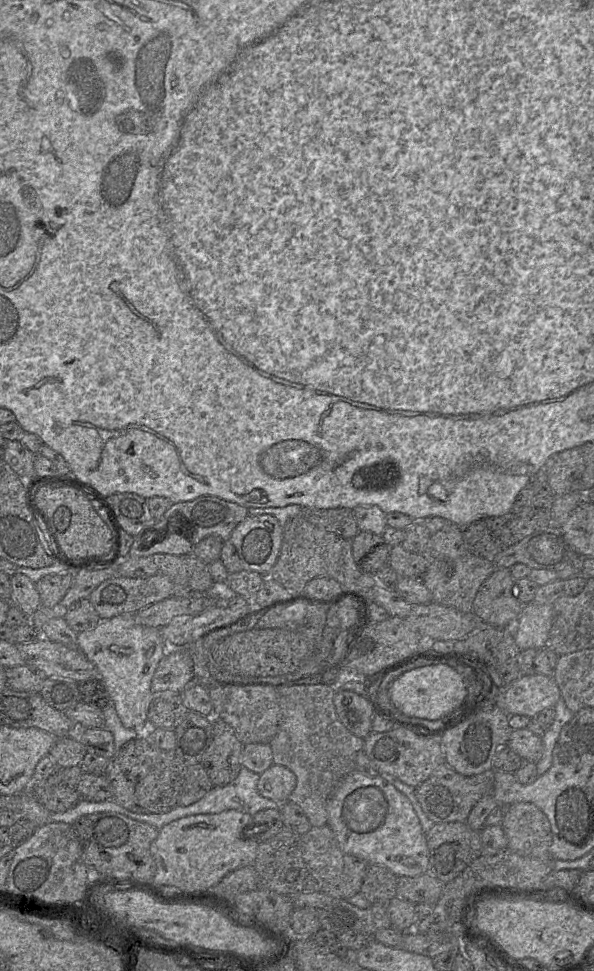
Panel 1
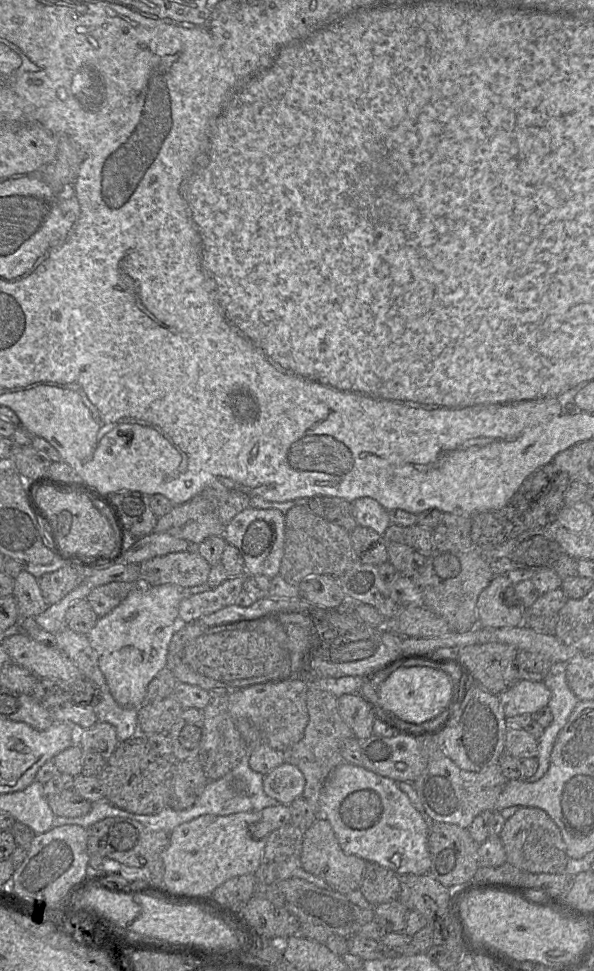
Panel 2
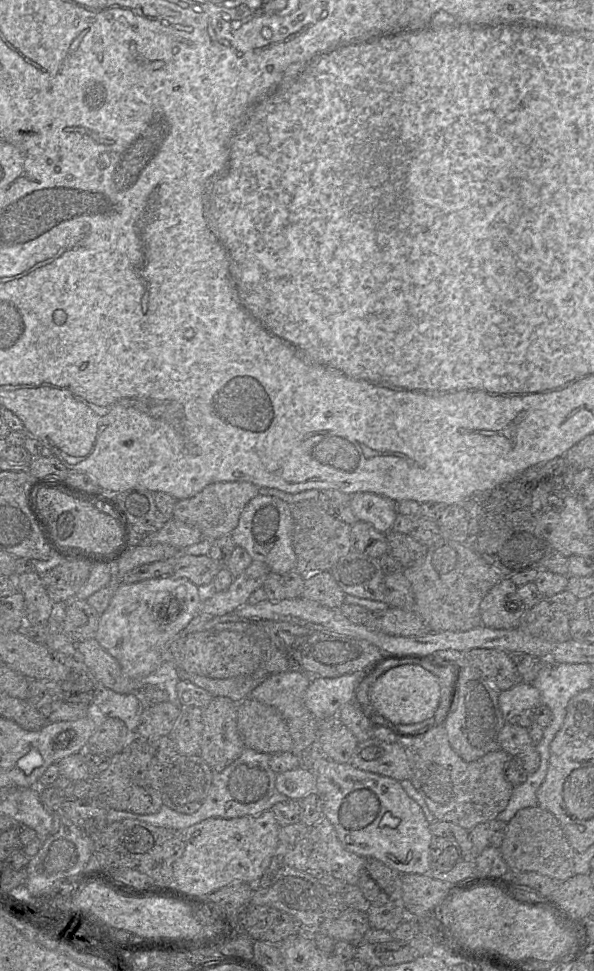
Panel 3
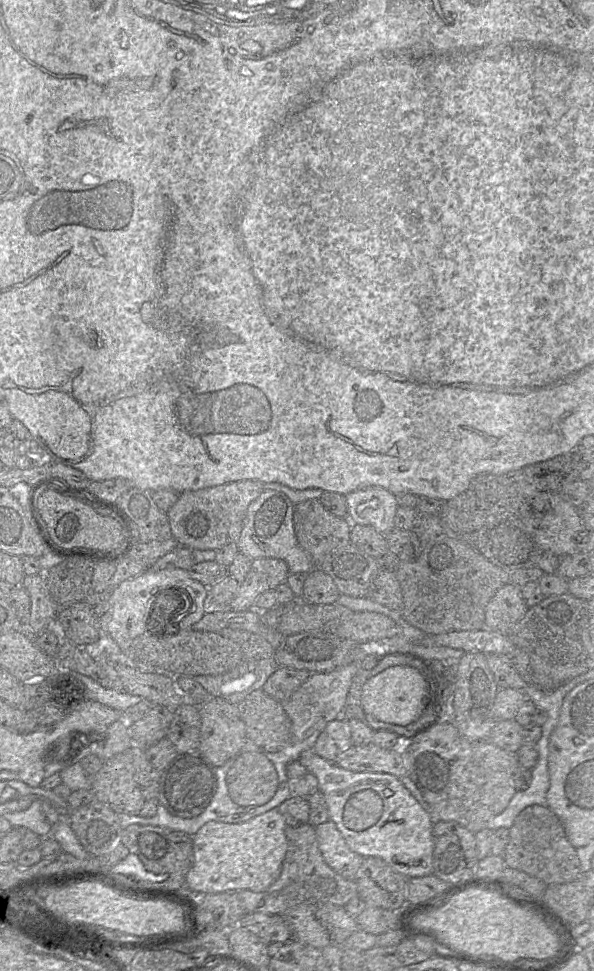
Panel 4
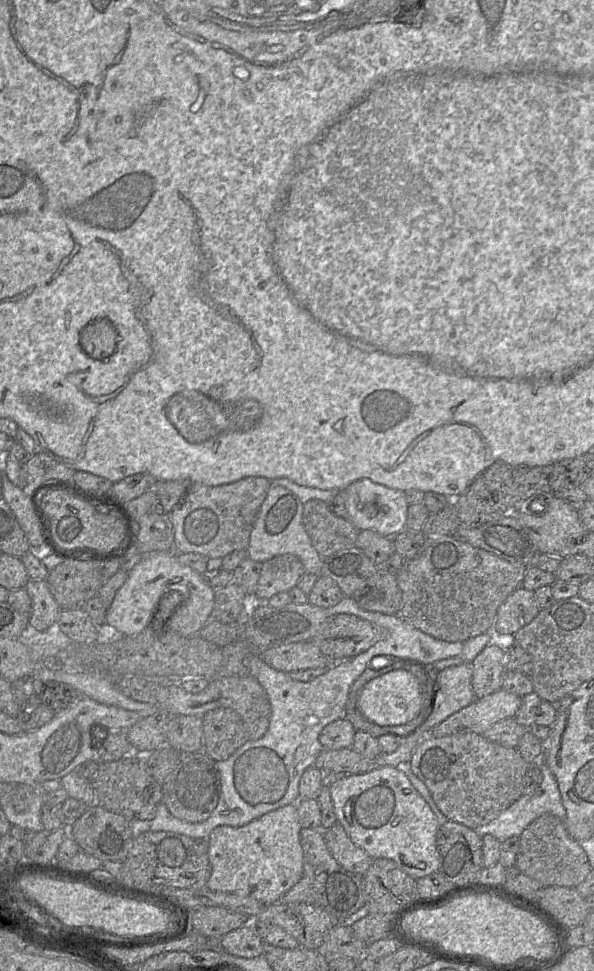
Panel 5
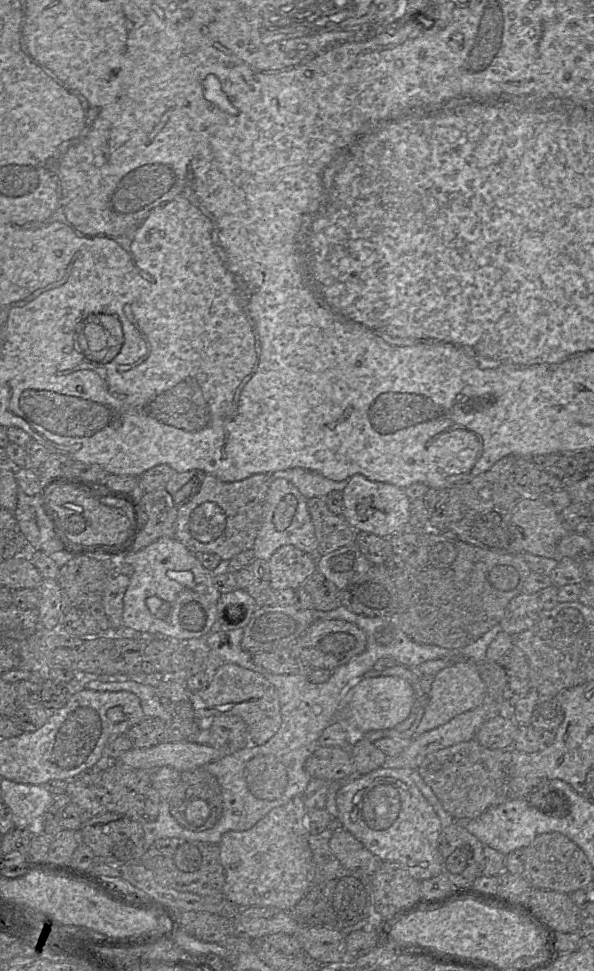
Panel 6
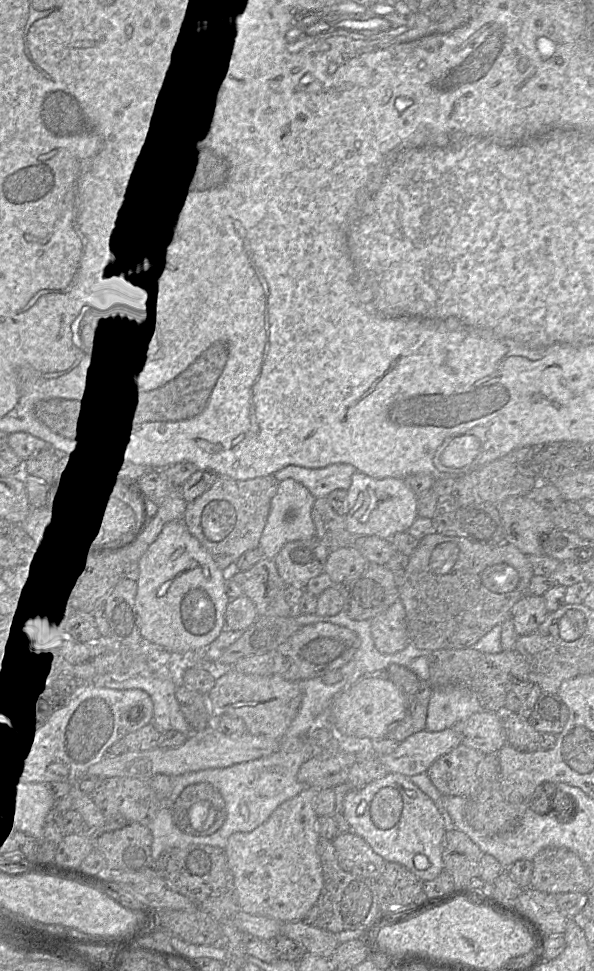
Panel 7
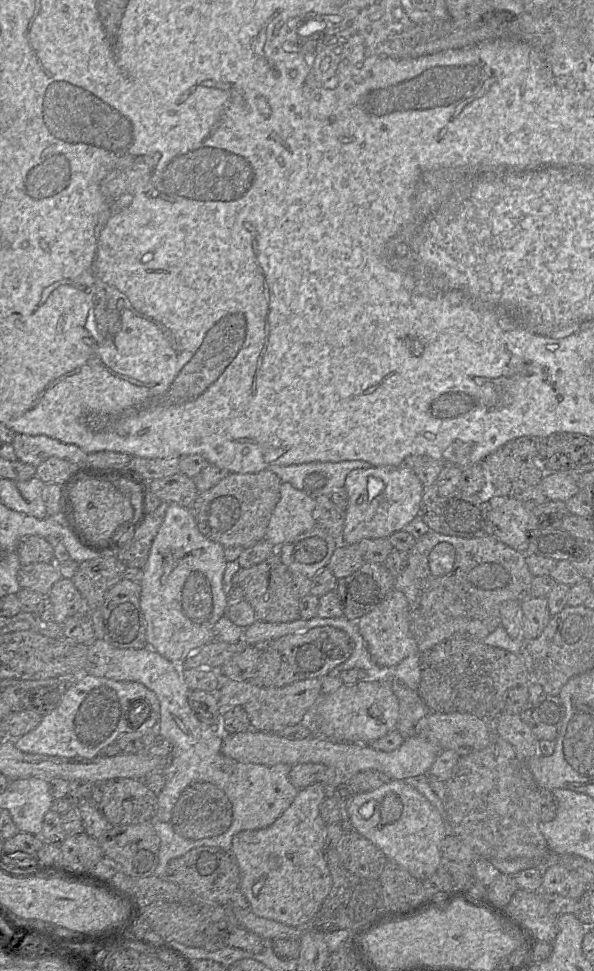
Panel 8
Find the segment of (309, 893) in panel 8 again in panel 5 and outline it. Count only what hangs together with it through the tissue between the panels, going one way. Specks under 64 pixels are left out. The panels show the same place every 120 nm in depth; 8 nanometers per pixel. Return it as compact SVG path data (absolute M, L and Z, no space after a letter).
M296 804L271 811L242 827L216 827L207 839L211 874L206 888L250 897L264 905L278 903L303 874L302 829Z

